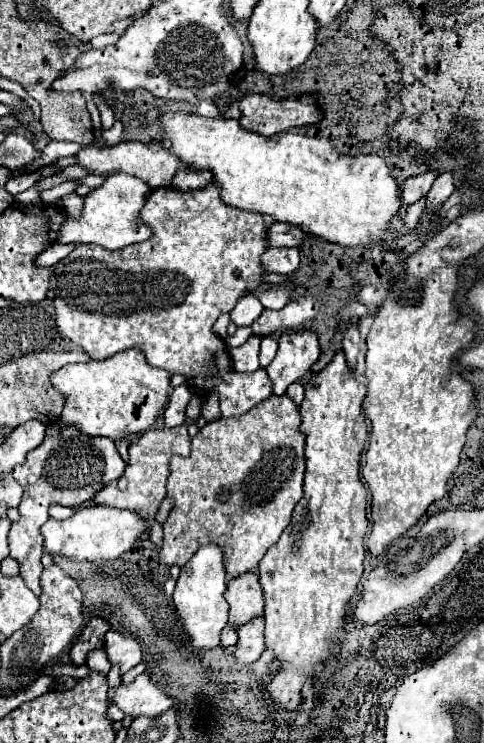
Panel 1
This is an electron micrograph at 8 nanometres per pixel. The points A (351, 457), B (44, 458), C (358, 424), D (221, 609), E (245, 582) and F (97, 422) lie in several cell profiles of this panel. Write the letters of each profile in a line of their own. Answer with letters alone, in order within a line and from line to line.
A C
B
D
E
F

